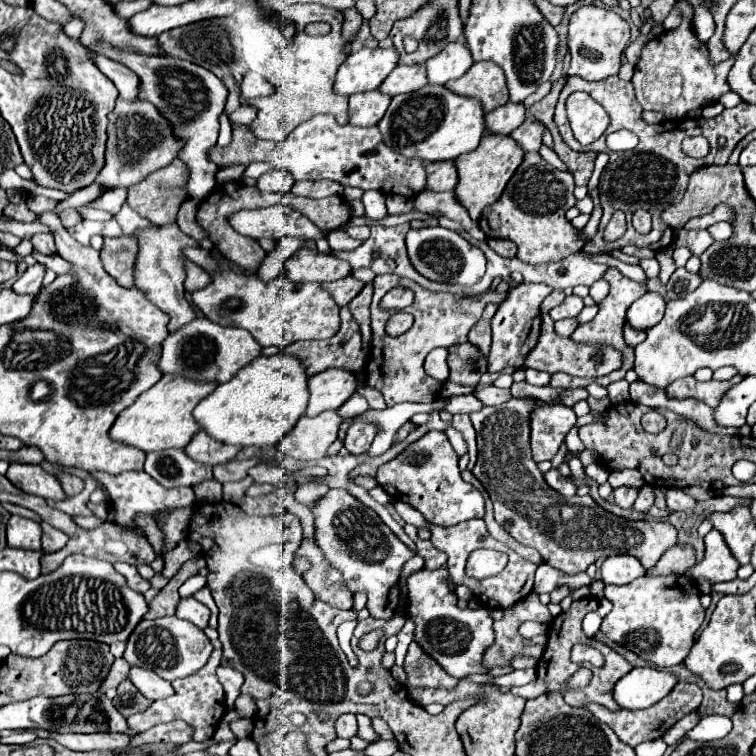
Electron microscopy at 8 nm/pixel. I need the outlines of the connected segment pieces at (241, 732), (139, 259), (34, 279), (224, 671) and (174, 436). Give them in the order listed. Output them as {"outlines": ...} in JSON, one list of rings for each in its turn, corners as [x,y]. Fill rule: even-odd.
{"outlines":[[[[238,719],[234,723],[230,723],[232,733],[240,739],[240,737],[250,737],[252,729],[254,729],[254,721],[252,719]]],[[[176,223],[150,225],[146,229],[138,229],[134,233],[134,237],[138,241],[138,255],[136,255],[136,263],[134,263],[134,287],[140,289],[154,305],[158,305],[170,317],[168,331],[178,329],[180,325],[192,321],[192,317],[196,317],[196,313],[184,299],[184,279],[186,279],[184,251],[190,247],[200,249],[202,245],[196,239],[182,233]]],[[[36,263],[28,267],[20,279],[16,279],[12,289],[16,289],[16,293],[36,293],[42,287],[44,273],[46,273],[46,267],[42,263]]],[[[218,667],[218,679],[226,691],[226,705],[232,707],[234,705],[234,699],[240,695],[240,685],[244,681],[244,675],[236,669],[230,669],[230,667]]],[[[162,375],[162,379],[144,391],[134,405],[124,409],[110,429],[110,437],[124,445],[132,445],[144,453],[164,449],[184,449],[192,435],[200,429],[192,417],[192,409],[212,391],[216,385],[200,385],[198,381],[184,381],[184,377]]]]}

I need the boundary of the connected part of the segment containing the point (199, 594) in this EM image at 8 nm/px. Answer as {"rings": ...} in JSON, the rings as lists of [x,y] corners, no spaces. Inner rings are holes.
{"rings":[[[202,587],[200,591],[196,591],[196,593],[194,593],[194,599],[198,599],[200,603],[204,603],[206,607],[210,607],[212,615],[210,615],[210,623],[208,623],[208,625],[216,629],[216,619],[218,619],[218,607],[216,607],[216,603],[214,603],[214,599],[212,599],[212,593],[210,593],[210,589],[208,589],[208,587]]]}

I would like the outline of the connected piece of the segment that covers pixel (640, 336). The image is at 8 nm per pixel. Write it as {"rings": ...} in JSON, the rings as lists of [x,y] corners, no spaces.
{"rings":[[[626,325],[623,328],[624,339],[626,339],[626,343],[630,345],[630,347],[636,347],[638,343],[642,343],[644,339],[646,339],[646,333],[644,331],[636,331],[636,329],[632,329],[630,325]]]}

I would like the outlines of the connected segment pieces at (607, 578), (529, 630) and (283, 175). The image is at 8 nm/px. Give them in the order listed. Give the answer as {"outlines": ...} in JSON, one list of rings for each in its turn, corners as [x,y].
{"outlines":[[[[614,555],[602,563],[602,581],[612,583],[612,585],[632,583],[634,579],[638,579],[644,573],[646,569],[632,555]]],[[[524,621],[524,623],[518,627],[518,633],[520,633],[524,639],[532,639],[534,635],[546,633],[546,625],[542,625],[542,623],[532,623],[532,621]]],[[[268,171],[264,173],[256,187],[260,191],[278,191],[278,193],[288,193],[290,187],[294,183],[294,177],[288,173],[288,171]]]]}

